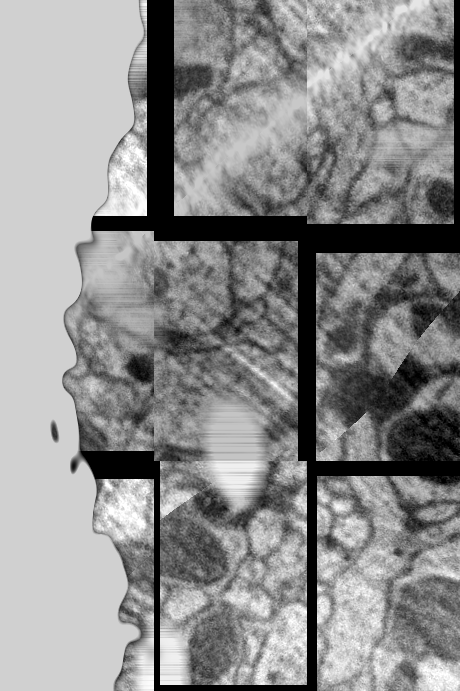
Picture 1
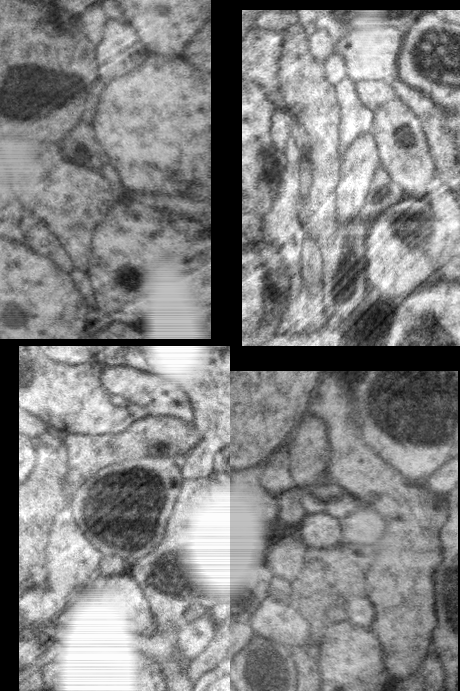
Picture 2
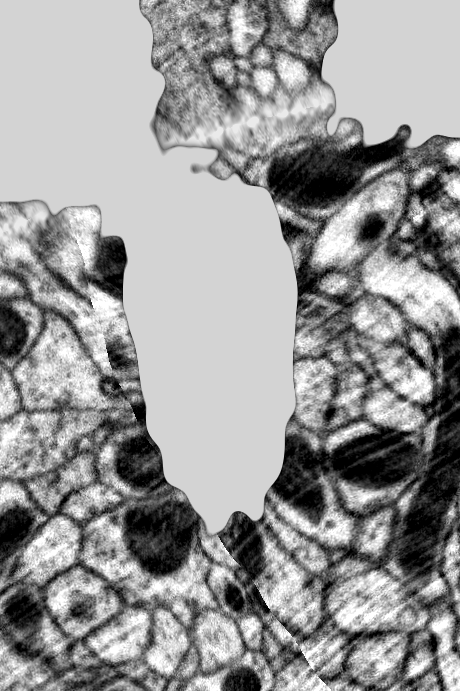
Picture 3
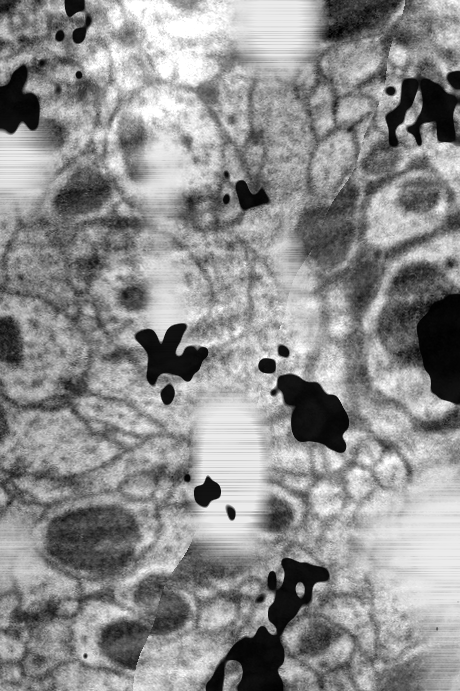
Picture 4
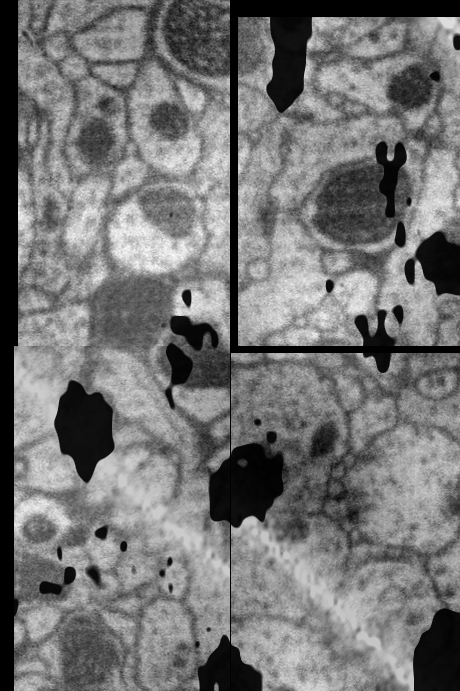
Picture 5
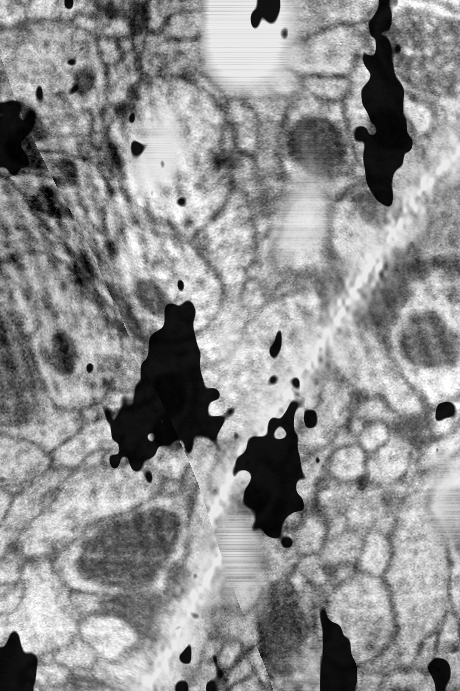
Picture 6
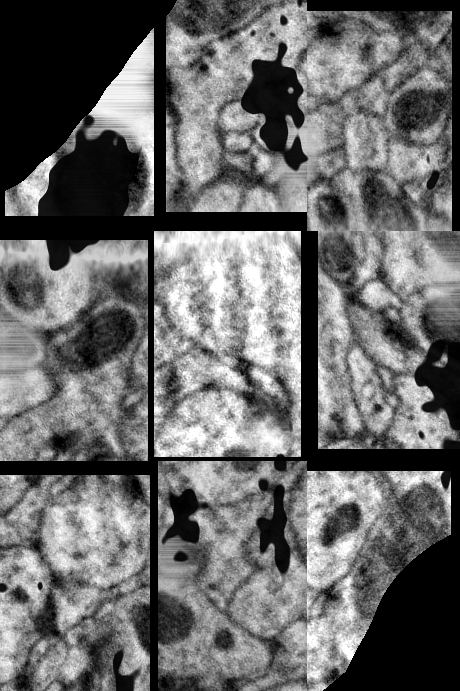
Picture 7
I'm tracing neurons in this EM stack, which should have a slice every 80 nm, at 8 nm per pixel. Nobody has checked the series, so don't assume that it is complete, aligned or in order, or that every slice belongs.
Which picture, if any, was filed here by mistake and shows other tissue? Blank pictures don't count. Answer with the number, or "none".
3

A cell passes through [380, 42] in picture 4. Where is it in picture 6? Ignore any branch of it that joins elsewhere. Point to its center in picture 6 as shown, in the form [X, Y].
[329, 54]

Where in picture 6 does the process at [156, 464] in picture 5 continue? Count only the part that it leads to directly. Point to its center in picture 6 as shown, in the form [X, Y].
[389, 463]

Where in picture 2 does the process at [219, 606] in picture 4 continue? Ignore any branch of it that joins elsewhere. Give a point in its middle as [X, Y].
[194, 639]

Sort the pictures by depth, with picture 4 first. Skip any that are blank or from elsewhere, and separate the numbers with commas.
4, 7, 2, 1, 5, 6

